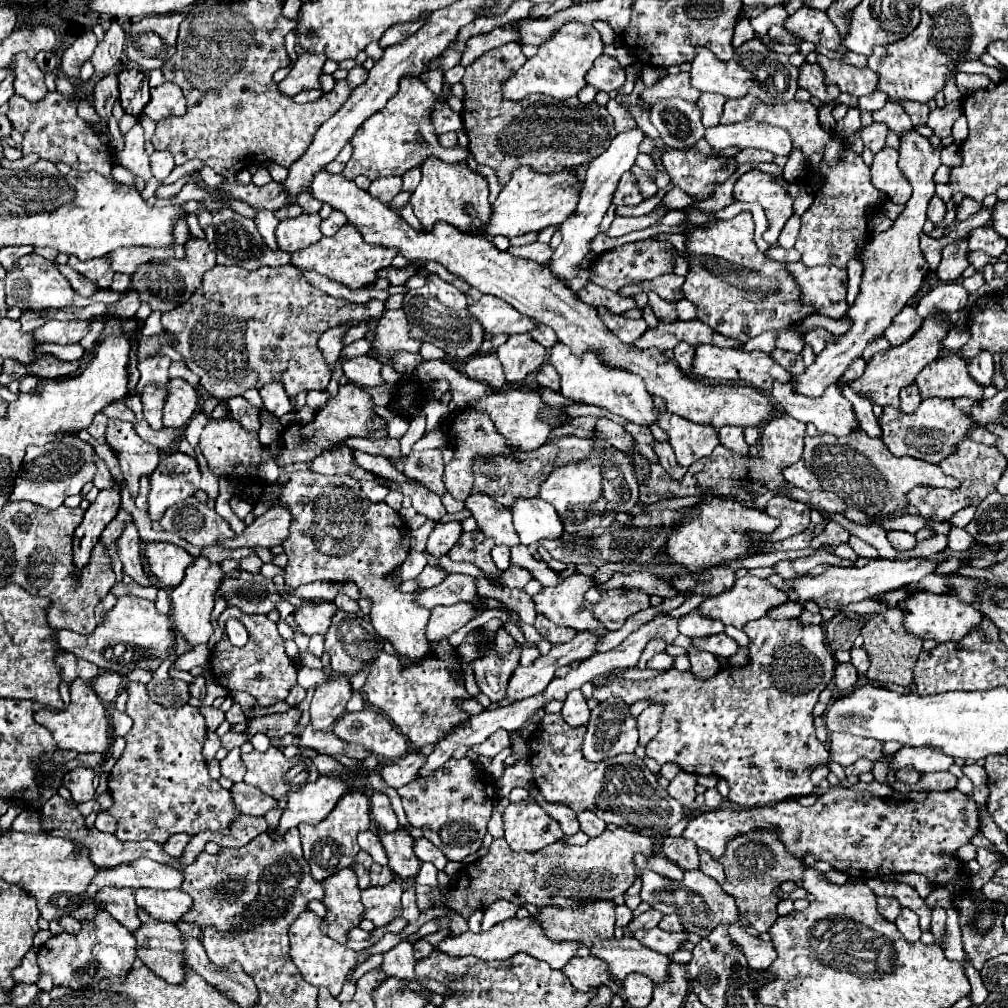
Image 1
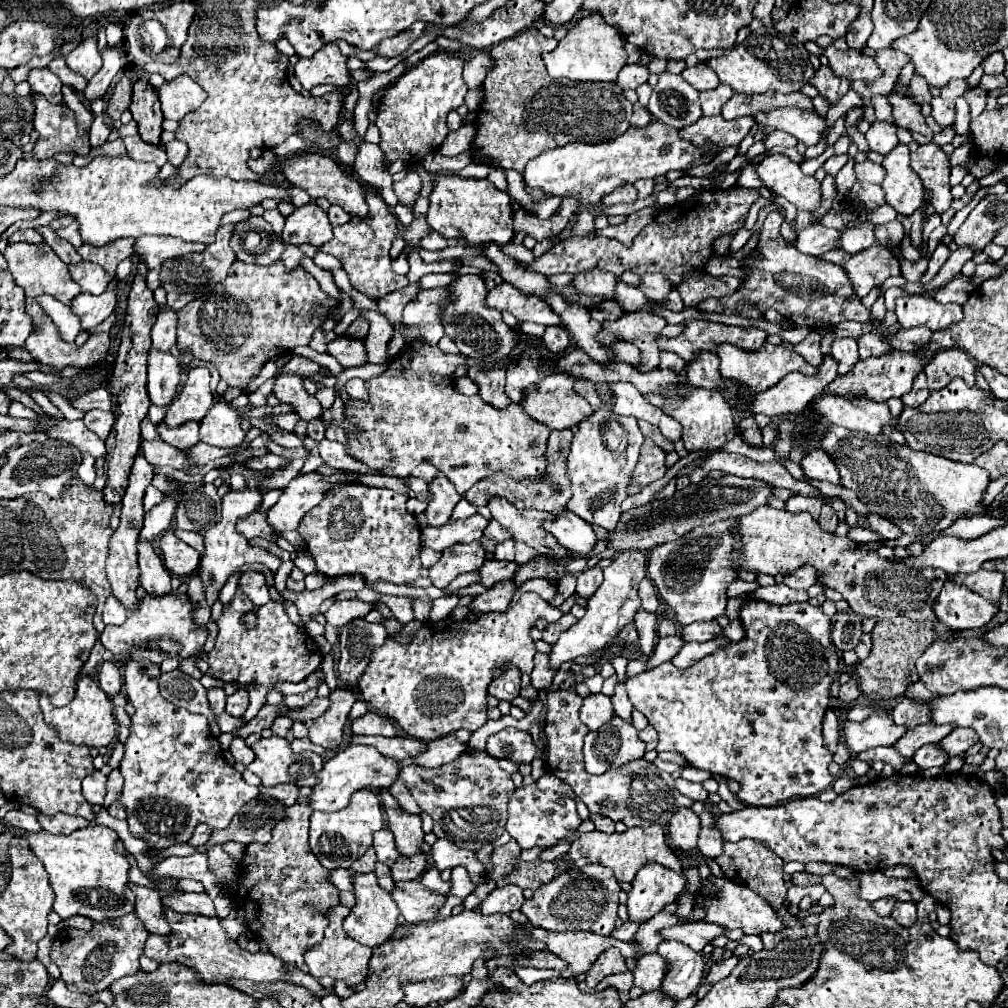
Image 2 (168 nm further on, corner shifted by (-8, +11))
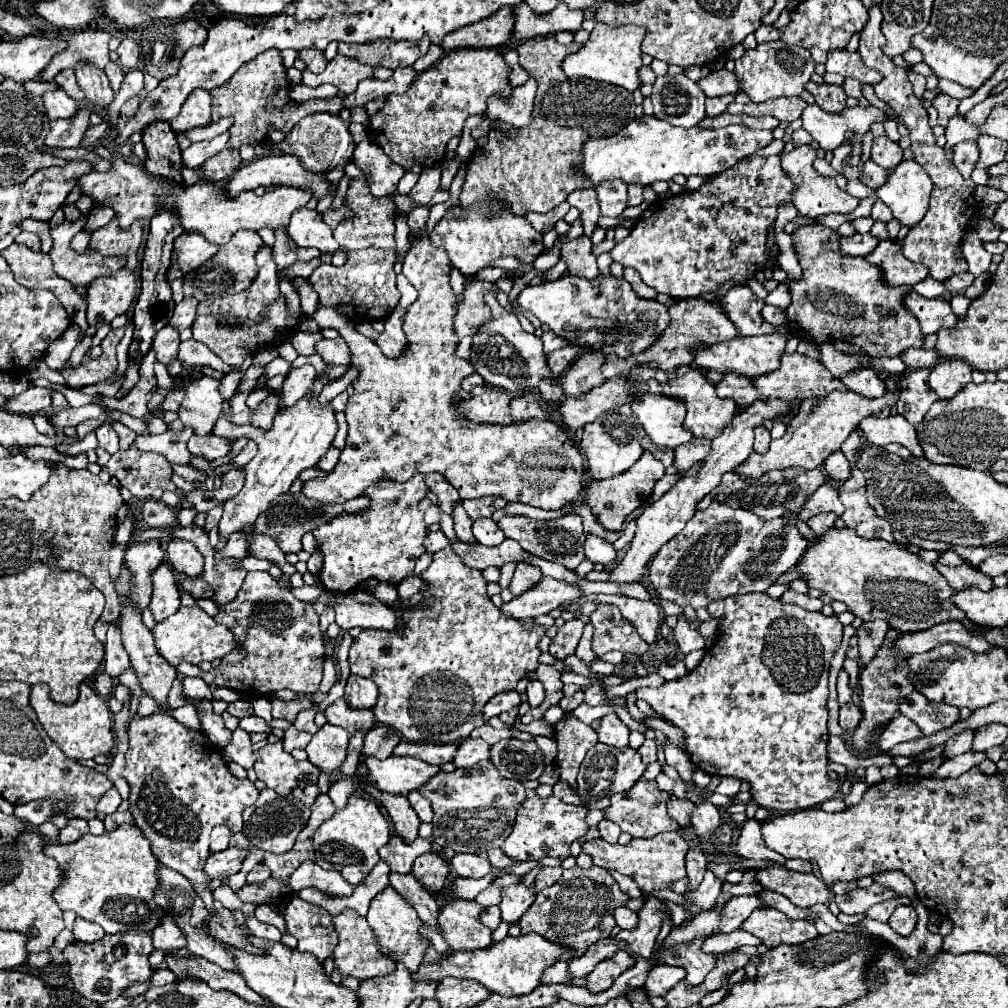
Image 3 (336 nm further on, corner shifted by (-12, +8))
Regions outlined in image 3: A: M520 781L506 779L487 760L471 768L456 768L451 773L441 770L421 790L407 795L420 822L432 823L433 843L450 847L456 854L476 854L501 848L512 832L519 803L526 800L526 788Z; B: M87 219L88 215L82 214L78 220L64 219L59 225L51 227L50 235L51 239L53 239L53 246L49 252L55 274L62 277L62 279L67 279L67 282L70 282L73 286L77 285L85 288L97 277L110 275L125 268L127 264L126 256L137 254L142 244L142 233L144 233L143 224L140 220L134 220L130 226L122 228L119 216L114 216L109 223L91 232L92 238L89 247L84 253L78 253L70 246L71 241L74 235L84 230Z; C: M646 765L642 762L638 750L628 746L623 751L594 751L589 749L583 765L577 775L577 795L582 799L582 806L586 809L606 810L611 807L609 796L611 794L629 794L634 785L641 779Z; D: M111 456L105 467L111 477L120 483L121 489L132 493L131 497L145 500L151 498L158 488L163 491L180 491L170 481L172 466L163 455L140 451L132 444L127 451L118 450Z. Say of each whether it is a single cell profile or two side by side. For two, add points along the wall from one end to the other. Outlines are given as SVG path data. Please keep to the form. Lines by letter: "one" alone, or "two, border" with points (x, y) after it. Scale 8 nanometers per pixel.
A: two, border (421, 790), (421, 793), (431, 806), (431, 822)
B: two, border (89, 247), (102, 254), (120, 254), (125, 256)
C: one
D: one

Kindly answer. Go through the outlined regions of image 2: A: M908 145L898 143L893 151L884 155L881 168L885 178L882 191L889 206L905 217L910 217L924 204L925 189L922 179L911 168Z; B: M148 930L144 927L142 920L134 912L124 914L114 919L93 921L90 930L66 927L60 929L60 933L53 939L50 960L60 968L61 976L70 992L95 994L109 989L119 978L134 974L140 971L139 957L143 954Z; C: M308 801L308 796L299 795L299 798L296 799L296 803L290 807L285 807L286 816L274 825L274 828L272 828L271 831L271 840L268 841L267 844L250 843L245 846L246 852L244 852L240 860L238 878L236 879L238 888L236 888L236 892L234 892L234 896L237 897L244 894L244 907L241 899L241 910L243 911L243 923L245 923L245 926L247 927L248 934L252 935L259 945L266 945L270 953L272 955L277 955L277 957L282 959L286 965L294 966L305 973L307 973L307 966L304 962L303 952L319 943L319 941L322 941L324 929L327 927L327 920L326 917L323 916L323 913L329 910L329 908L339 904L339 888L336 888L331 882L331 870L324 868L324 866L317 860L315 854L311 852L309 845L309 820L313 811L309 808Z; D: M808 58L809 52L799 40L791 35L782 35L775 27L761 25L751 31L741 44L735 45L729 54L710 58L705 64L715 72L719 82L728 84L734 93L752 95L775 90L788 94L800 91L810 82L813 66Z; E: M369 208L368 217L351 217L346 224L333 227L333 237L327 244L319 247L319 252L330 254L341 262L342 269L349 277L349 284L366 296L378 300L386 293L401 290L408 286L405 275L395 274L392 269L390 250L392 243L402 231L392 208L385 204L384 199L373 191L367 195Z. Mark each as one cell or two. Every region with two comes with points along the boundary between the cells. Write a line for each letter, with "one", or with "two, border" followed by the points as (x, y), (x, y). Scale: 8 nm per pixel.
A: one
B: one
C: one
D: one
E: one

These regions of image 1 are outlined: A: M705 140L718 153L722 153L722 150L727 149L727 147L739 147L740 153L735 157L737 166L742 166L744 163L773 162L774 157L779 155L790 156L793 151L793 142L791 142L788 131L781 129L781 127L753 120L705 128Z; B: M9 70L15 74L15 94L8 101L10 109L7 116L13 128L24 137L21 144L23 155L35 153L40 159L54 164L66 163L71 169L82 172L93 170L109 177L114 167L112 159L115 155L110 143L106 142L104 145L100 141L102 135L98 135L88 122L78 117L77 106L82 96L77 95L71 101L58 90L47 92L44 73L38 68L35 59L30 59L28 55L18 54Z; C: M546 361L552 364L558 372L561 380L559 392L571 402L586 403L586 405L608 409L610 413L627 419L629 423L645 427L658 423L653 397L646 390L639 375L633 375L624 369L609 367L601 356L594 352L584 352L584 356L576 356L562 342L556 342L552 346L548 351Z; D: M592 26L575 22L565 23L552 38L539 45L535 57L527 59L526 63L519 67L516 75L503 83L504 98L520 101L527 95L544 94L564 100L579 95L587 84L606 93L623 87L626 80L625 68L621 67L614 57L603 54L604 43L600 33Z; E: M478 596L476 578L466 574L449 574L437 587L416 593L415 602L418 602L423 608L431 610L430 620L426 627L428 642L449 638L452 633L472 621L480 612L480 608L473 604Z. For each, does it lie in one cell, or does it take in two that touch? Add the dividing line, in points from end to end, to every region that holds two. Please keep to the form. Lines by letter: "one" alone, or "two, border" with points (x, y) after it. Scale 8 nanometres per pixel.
A: two, border (740, 150), (752, 147), (769, 150), (776, 155)
B: two, border (47, 93), (36, 101), (30, 101), (17, 93), (15, 94)
C: one
D: two, border (603, 54), (587, 70), (584, 77), (587, 83)
E: two, border (472, 602), (461, 601), (449, 605), (436, 605), (431, 610)

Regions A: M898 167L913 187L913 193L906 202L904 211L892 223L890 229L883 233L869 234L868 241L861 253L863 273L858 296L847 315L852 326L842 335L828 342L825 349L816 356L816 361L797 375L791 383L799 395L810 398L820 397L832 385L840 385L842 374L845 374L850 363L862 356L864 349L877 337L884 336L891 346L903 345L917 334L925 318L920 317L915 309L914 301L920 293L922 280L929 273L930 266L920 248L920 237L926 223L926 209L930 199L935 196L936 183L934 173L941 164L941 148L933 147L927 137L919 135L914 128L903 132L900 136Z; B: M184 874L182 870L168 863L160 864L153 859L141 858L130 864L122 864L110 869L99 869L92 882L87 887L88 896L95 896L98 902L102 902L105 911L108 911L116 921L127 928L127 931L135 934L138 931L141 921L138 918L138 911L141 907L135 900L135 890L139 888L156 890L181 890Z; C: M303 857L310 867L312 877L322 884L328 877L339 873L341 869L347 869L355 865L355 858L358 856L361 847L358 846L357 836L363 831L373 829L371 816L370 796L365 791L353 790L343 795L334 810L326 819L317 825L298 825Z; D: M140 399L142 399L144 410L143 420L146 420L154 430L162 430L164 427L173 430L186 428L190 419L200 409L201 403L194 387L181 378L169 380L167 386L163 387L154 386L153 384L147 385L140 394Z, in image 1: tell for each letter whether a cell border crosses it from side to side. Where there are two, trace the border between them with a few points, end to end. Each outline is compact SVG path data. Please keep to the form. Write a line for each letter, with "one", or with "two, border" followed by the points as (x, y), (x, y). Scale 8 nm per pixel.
A: two, border (911, 303), (907, 303), (893, 317), (890, 324), (883, 331), (883, 334)
B: two, border (134, 890), (131, 887), (104, 886), (95, 896)
C: one
D: two, border (167, 386), (166, 398), (162, 408), (162, 424), (164, 426)

